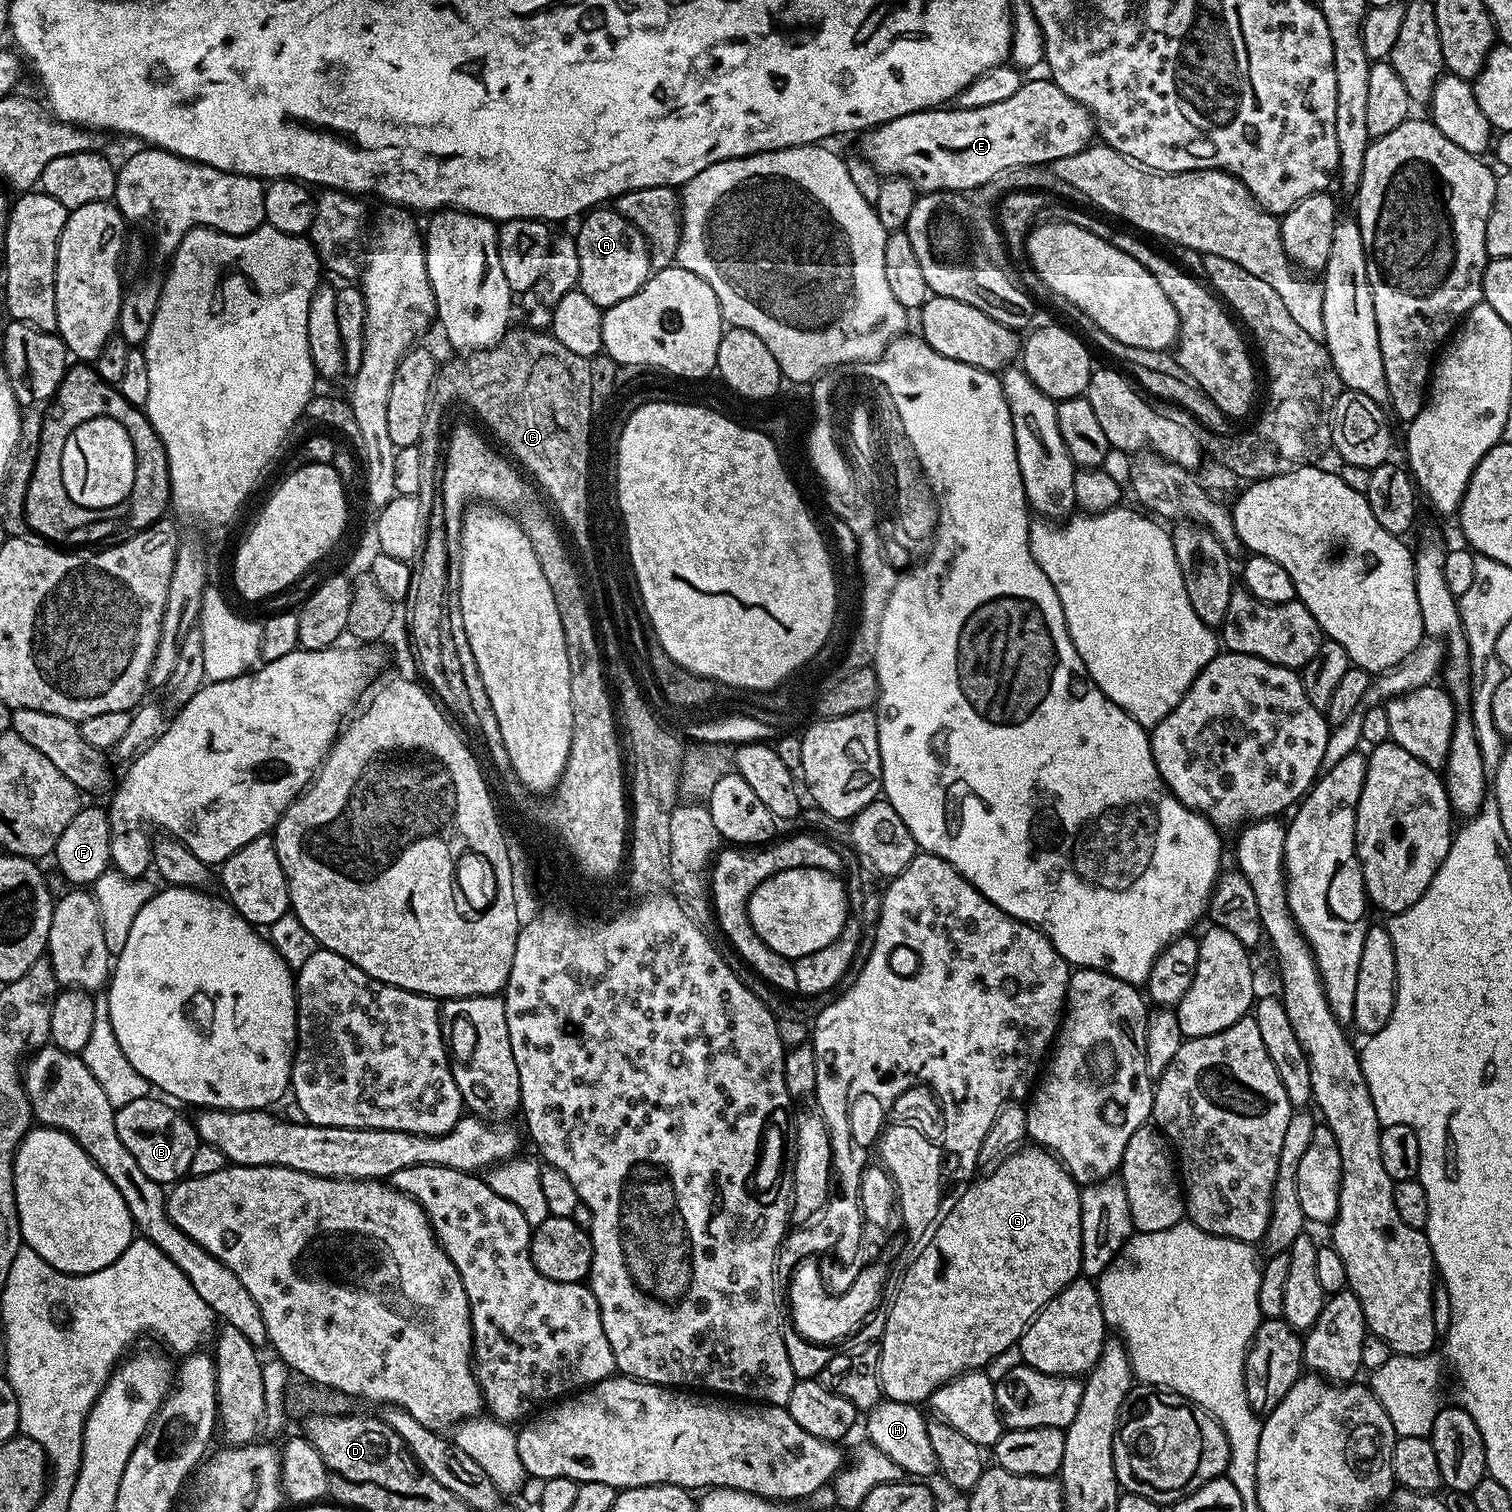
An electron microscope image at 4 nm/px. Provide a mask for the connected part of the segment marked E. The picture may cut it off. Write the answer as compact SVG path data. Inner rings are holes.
M1024 80L1020 88L1014 90L1014 94L1010 94L1010 98L1006 98L1006 102L993 102L990 106L978 106L977 108L961 108L959 106L930 108L926 112L906 114L905 116L894 118L889 124L880 124L877 128L869 128L859 137L859 140L861 140L858 152L859 155L868 159L870 166L874 166L874 170L879 172L881 177L903 176L904 179L910 181L913 186L919 189L921 193L961 192L967 194L972 189L981 187L984 183L989 182L994 174L1001 173L1002 170L1007 170L1010 167L1026 167L1027 164L1050 166L1058 158L1070 158L1070 154L1078 154L1082 149L1089 147L1096 135L1096 122L1086 106L1082 106L1077 100L1070 98L1051 80L1042 82Z

